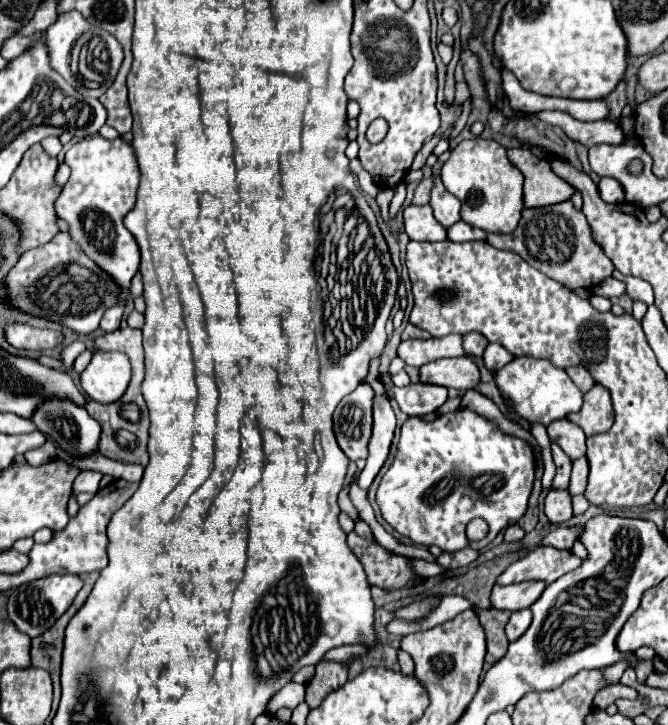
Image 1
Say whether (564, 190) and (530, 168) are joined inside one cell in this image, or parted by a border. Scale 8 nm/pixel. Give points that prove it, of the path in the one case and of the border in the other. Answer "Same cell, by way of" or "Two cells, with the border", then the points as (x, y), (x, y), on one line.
Same cell, by way of (546, 180)

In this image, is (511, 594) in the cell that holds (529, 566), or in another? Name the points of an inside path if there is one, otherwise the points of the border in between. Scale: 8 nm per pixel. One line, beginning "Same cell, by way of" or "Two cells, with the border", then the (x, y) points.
Two cells, with the border (496, 584), (507, 585), (524, 582), (527, 580), (540, 580), (544, 581), (546, 585)

